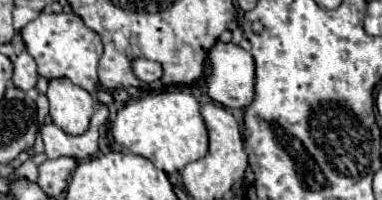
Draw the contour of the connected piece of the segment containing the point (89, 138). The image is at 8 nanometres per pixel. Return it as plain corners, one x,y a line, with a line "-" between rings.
100,104
94,113
89,130
85,134
79,134
79,136
65,134
55,124
43,124
41,126
41,138
45,144
47,158
71,156
75,160
81,160
81,158
93,156
99,149
99,126
106,122
109,110
106,105

